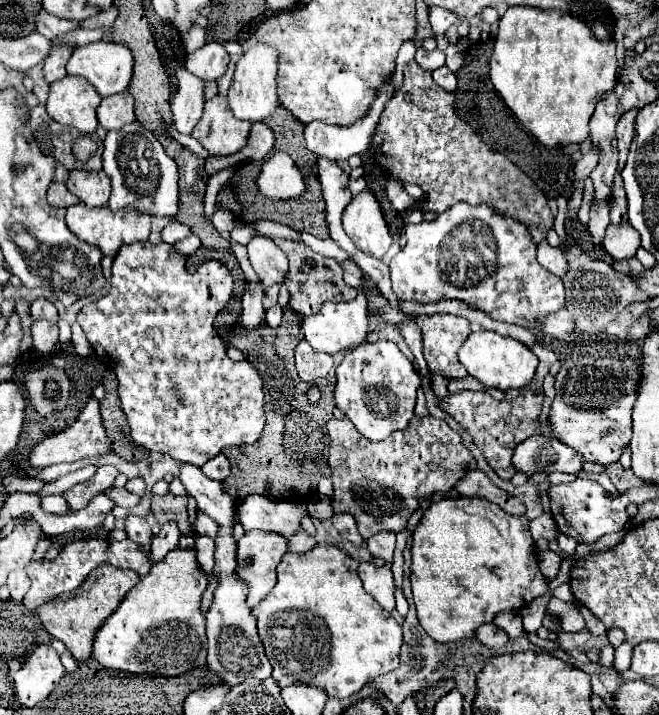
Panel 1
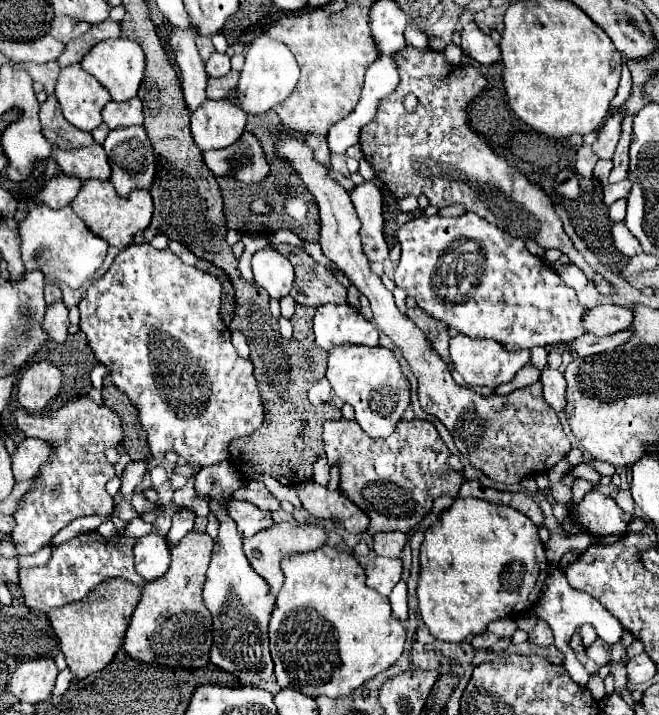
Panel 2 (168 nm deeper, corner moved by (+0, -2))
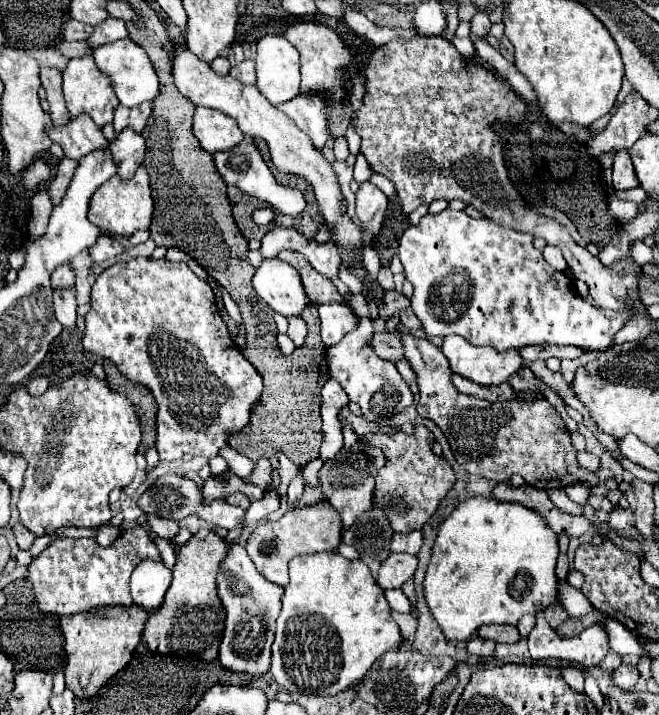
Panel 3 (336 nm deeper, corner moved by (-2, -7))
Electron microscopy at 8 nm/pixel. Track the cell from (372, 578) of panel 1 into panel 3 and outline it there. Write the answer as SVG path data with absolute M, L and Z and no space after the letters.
M393 553L381 563L377 585L381 589L401 587L409 577L413 577L415 569L417 569L417 557L407 553Z

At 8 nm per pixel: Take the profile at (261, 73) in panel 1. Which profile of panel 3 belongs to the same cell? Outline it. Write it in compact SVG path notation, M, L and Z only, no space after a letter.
M267 35L257 43L257 89L271 105L291 101L299 93L299 51L279 35Z

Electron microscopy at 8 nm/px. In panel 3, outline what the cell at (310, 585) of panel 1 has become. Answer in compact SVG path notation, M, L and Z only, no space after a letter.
M341 553L299 555L289 561L291 581L283 593L283 609L277 619L277 633L271 649L273 679L289 693L303 695L339 695L359 685L371 665L389 649L397 649L403 641L399 625L391 617L383 589L373 579L369 567L361 559L345 559Z

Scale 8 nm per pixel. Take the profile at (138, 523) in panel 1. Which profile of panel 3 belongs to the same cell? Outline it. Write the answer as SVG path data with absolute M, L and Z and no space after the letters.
M141 561L131 575L133 603L147 611L157 609L163 603L163 595L171 585L171 569L163 561Z

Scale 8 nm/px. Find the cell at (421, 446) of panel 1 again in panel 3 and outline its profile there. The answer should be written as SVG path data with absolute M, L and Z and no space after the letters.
M415 425L411 435L407 433L367 433L359 435L359 441L365 445L377 445L385 453L385 467L377 473L373 505L377 509L385 509L389 517L391 529L395 533L411 533L421 529L437 511L439 503L447 497L449 489L453 489L455 473L449 461L437 457L433 453L435 437L425 425Z

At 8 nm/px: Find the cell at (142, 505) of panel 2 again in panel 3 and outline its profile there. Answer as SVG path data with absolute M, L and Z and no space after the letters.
M147 517L147 525L149 525L151 531L155 531L163 539L171 539L179 531L177 521L163 519L163 517Z

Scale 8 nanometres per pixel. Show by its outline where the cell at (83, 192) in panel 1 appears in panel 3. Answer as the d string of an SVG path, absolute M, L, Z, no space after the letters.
M79 115L63 127L51 127L49 137L51 141L59 143L65 151L65 157L73 161L79 161L91 151L107 147L107 139L103 137L101 129L87 115Z

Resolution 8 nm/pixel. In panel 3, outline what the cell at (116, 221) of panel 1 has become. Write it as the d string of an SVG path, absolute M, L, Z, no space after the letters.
M139 167L135 177L129 181L119 181L117 175L111 177L93 193L89 203L89 221L95 227L111 233L115 239L129 239L137 229L149 229L151 215L153 215L153 199L145 167Z

